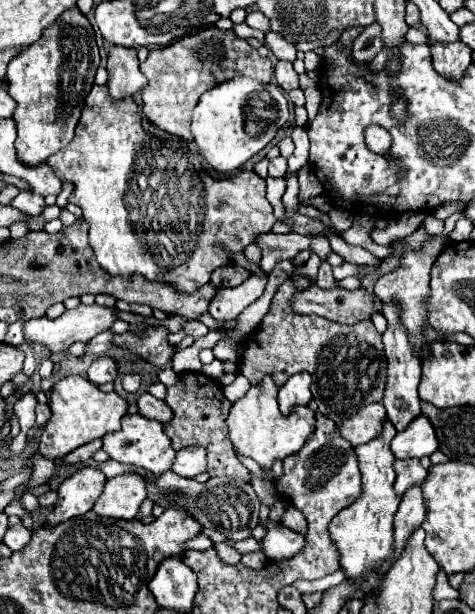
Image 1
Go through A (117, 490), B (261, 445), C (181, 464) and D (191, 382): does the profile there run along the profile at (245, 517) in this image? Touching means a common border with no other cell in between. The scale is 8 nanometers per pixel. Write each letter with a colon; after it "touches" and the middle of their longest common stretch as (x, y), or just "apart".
A: touches (145, 488)
B: apart
C: touches (181, 476)
D: touches (232, 477)

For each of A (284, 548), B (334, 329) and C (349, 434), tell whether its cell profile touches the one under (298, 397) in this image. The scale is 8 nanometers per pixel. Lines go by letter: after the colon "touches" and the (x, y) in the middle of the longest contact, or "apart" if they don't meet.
A: apart
B: touches (298, 372)
C: apart

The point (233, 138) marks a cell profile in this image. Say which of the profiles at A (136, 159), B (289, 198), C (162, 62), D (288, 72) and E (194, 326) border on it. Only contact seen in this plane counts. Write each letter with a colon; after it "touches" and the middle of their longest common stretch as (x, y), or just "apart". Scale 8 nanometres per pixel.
A: touches (225, 176)
B: apart
C: touches (215, 86)
D: touches (279, 86)
E: apart

